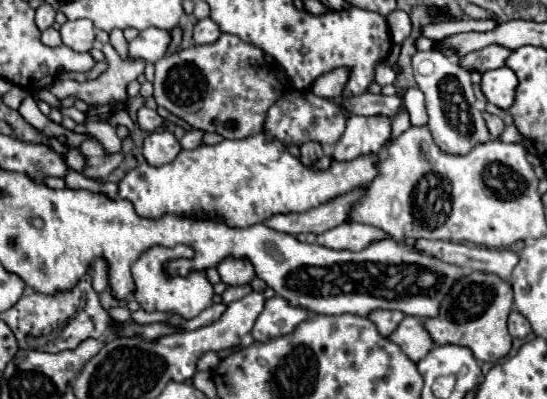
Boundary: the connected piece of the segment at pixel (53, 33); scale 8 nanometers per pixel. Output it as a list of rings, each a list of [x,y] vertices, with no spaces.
[[[47,28],[47,30],[41,32],[41,42],[45,46],[59,46],[61,44],[61,36],[59,36],[59,32],[55,28]]]

